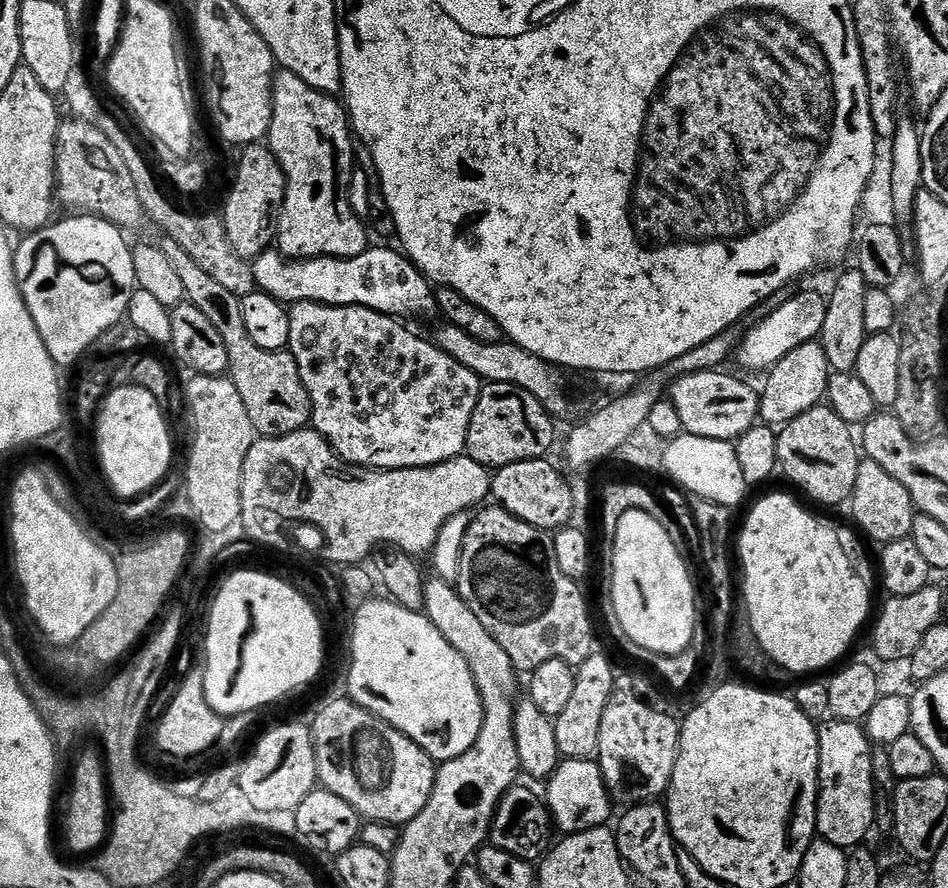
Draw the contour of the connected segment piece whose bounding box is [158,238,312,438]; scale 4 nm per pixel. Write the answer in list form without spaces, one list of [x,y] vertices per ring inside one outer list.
[[[164,238],[159,241],[158,247],[162,254],[166,254],[166,258],[170,258],[174,270],[181,276],[187,299],[198,306],[200,315],[210,318],[218,334],[222,334],[228,354],[227,375],[234,382],[238,394],[242,394],[246,414],[250,414],[250,422],[257,433],[267,438],[305,431],[312,419],[312,403],[292,353],[287,350],[271,352],[258,346],[246,330],[241,297],[230,294],[226,286],[210,278],[210,274],[206,274],[206,270],[202,270],[202,266],[198,266],[198,262],[194,262],[194,258],[190,258],[190,254],[178,246],[178,242]]]

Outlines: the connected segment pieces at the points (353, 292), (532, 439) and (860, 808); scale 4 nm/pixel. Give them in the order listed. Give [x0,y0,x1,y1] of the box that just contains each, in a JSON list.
[[251,246,436,322],[466,383,556,470],[816,719,878,850]]

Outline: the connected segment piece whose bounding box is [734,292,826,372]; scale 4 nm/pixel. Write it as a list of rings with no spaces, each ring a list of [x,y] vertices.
[[[816,292],[789,295],[787,302],[778,306],[774,314],[753,323],[753,328],[739,341],[734,360],[748,372],[756,372],[759,368],[770,369],[782,358],[786,358],[790,350],[798,350],[798,346],[813,343],[820,335],[822,322],[826,322],[826,300],[823,295],[819,296]]]

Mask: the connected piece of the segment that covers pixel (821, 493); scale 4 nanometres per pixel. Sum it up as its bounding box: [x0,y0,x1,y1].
[776,406,862,504]

